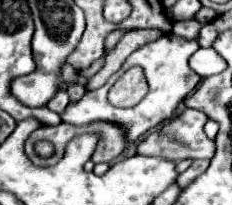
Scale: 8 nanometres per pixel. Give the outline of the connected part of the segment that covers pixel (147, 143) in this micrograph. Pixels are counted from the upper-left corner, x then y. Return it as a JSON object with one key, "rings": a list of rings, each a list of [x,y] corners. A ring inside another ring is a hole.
{"rings":[[[186,109],[178,117],[174,117],[170,123],[162,125],[160,129],[148,133],[142,141],[136,143],[136,155],[148,155],[148,157],[162,157],[168,161],[182,161],[182,159],[210,159],[214,153],[214,141],[210,141],[202,127],[208,121],[208,117],[202,111]]]}

